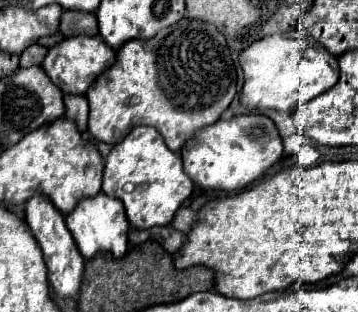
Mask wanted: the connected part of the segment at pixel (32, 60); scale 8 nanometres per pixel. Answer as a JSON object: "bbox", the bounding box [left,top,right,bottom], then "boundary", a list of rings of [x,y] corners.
{"bbox":[20,44,48,68],"boundary":[[[38,44],[30,46],[28,50],[24,50],[24,52],[20,54],[20,66],[22,66],[22,68],[28,68],[28,66],[38,66],[38,64],[42,64],[46,52],[48,52],[48,50],[46,50],[44,46],[38,46]]]}

